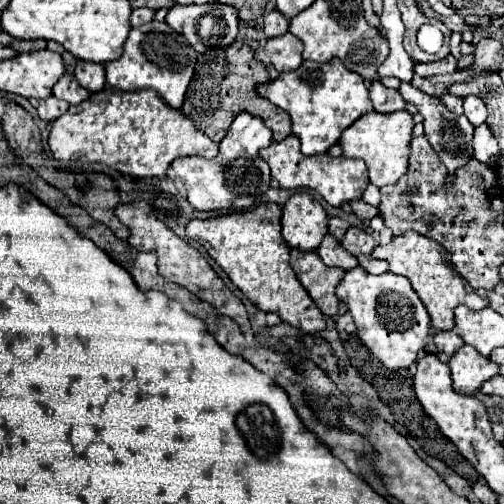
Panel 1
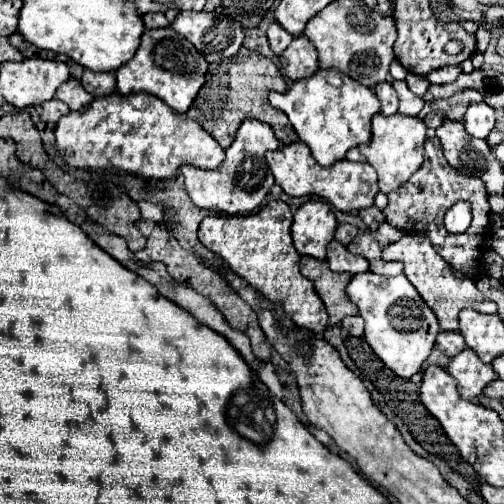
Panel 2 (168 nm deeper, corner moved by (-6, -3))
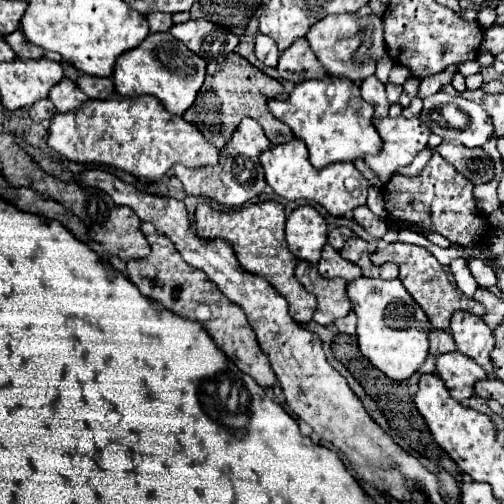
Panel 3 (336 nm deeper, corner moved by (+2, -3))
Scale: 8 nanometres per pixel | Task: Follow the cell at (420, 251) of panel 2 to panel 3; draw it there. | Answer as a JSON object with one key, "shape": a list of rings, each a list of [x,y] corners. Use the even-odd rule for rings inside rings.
{"shape":[[[394,242],[394,244],[386,244],[384,248],[372,252],[370,260],[374,264],[380,264],[380,262],[396,262],[400,266],[400,282],[412,294],[412,298],[420,304],[420,308],[426,312],[430,324],[434,328],[438,328],[438,330],[446,330],[450,326],[450,316],[456,310],[465,310],[478,317],[482,317],[486,313],[482,304],[473,298],[464,296],[460,292],[458,286],[454,284],[454,280],[450,278],[448,268],[442,266],[426,248],[420,248],[420,246],[414,246],[414,244]]]}

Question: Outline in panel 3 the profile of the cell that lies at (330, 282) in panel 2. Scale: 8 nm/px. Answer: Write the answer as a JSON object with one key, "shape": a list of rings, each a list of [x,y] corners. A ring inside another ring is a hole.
{"shape":[[[304,260],[296,266],[296,280],[316,296],[318,306],[312,316],[312,320],[320,326],[330,326],[334,320],[346,316],[352,306],[346,296],[346,282],[340,278],[322,278],[318,274],[318,268],[314,264],[308,264]]]}

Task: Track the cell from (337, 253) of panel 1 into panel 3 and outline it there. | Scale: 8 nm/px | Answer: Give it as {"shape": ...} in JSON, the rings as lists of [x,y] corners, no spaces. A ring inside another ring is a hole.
{"shape":[[[330,244],[324,246],[322,250],[322,260],[318,262],[318,272],[324,276],[324,278],[344,278],[346,282],[352,282],[356,278],[362,276],[360,268],[356,268],[356,264],[348,264],[348,260],[344,260],[340,256],[338,250],[334,250]]]}

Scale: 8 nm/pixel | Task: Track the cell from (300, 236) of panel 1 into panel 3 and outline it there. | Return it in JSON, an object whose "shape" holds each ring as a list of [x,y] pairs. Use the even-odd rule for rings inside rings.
{"shape":[[[312,206],[296,208],[286,220],[286,240],[290,252],[300,260],[318,264],[326,236],[328,224]]]}

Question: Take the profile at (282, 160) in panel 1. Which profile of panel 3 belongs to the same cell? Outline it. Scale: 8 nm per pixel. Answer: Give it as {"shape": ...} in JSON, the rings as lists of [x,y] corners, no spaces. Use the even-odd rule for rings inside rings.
{"shape":[[[298,138],[286,142],[286,144],[272,146],[266,152],[262,152],[260,164],[264,168],[266,182],[272,186],[272,190],[278,196],[282,196],[286,200],[318,202],[320,206],[324,206],[328,210],[330,216],[336,216],[336,218],[344,216],[346,212],[350,212],[362,204],[366,204],[368,182],[356,170],[356,166],[352,162],[336,162],[336,164],[330,164],[330,166],[318,170],[308,162],[306,144]]]}

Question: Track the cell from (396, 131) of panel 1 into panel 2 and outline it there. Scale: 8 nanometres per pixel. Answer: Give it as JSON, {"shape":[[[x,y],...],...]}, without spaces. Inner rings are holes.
{"shape":[[[376,114],[372,118],[372,138],[366,146],[360,146],[360,152],[366,158],[366,162],[378,172],[380,192],[390,194],[392,190],[404,186],[410,180],[410,176],[422,164],[424,142],[426,142],[426,126],[420,118],[404,114],[392,114],[392,116]]]}

